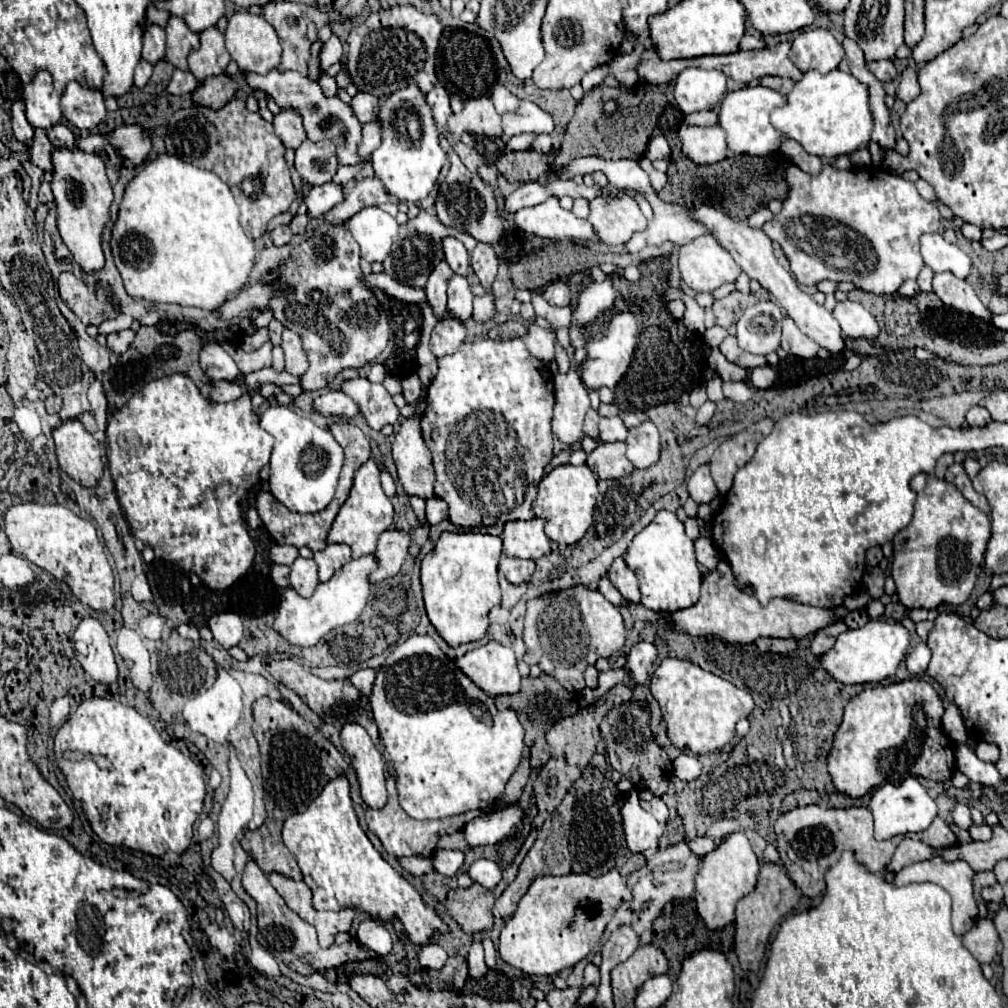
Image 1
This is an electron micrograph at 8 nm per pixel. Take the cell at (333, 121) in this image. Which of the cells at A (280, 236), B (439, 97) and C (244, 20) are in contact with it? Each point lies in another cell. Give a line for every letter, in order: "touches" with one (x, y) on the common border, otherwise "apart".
A: apart
B: apart
C: touches (260, 74)

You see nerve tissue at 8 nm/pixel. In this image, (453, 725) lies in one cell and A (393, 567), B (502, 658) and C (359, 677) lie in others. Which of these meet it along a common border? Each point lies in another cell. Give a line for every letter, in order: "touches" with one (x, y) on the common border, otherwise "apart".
A: apart
B: touches (472, 680)
C: touches (373, 683)

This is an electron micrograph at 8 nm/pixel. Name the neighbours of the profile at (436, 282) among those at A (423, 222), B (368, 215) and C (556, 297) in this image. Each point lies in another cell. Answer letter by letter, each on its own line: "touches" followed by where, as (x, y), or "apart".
A: touches (432, 271)
B: apart
C: apart

